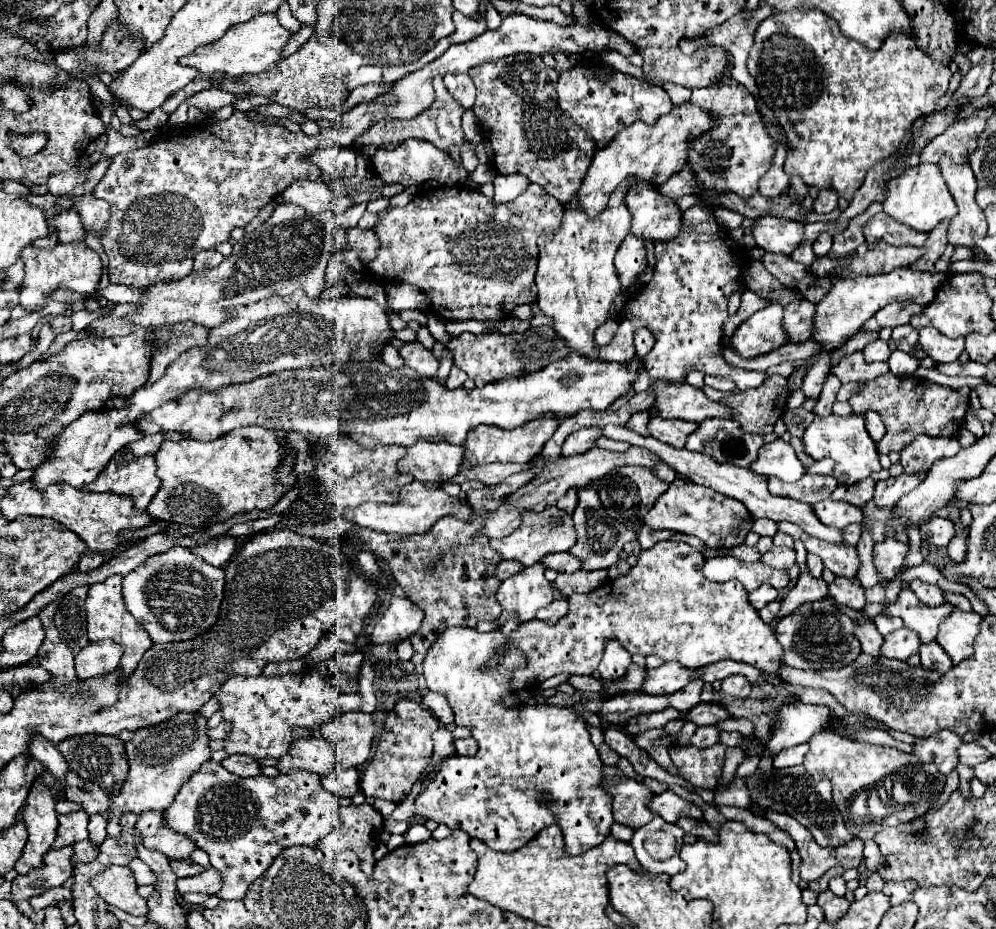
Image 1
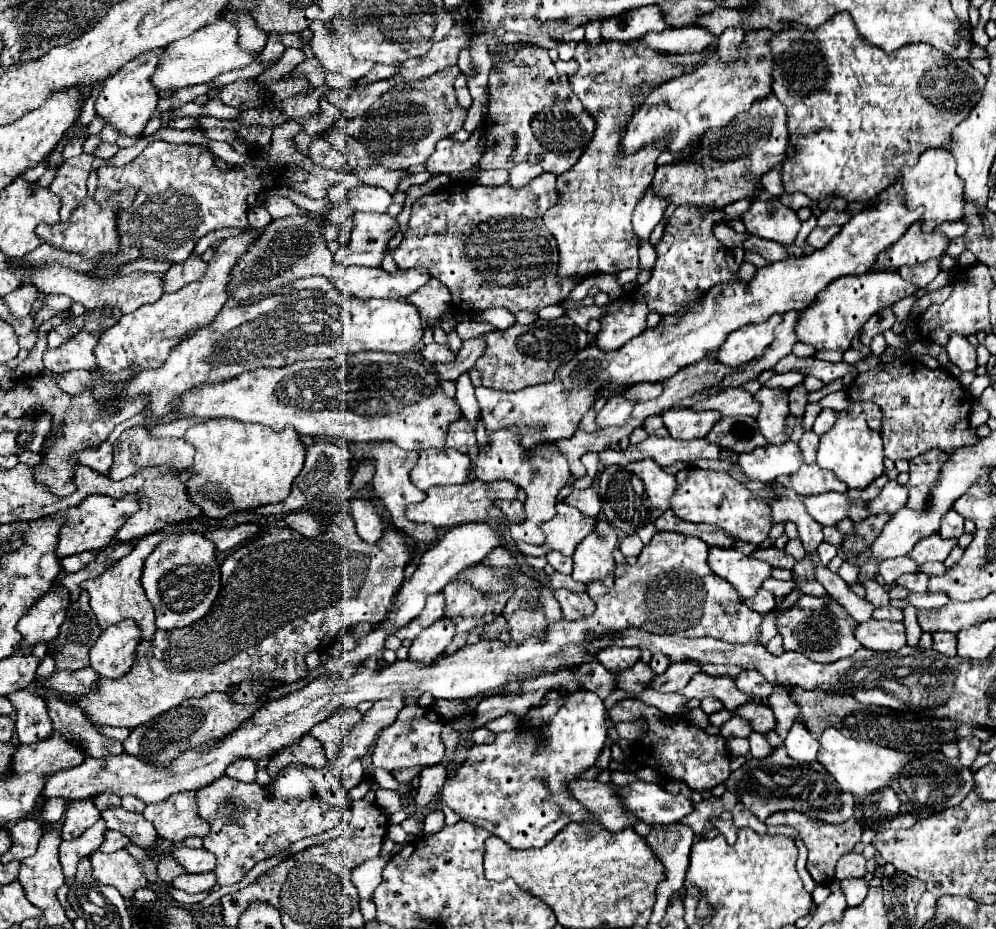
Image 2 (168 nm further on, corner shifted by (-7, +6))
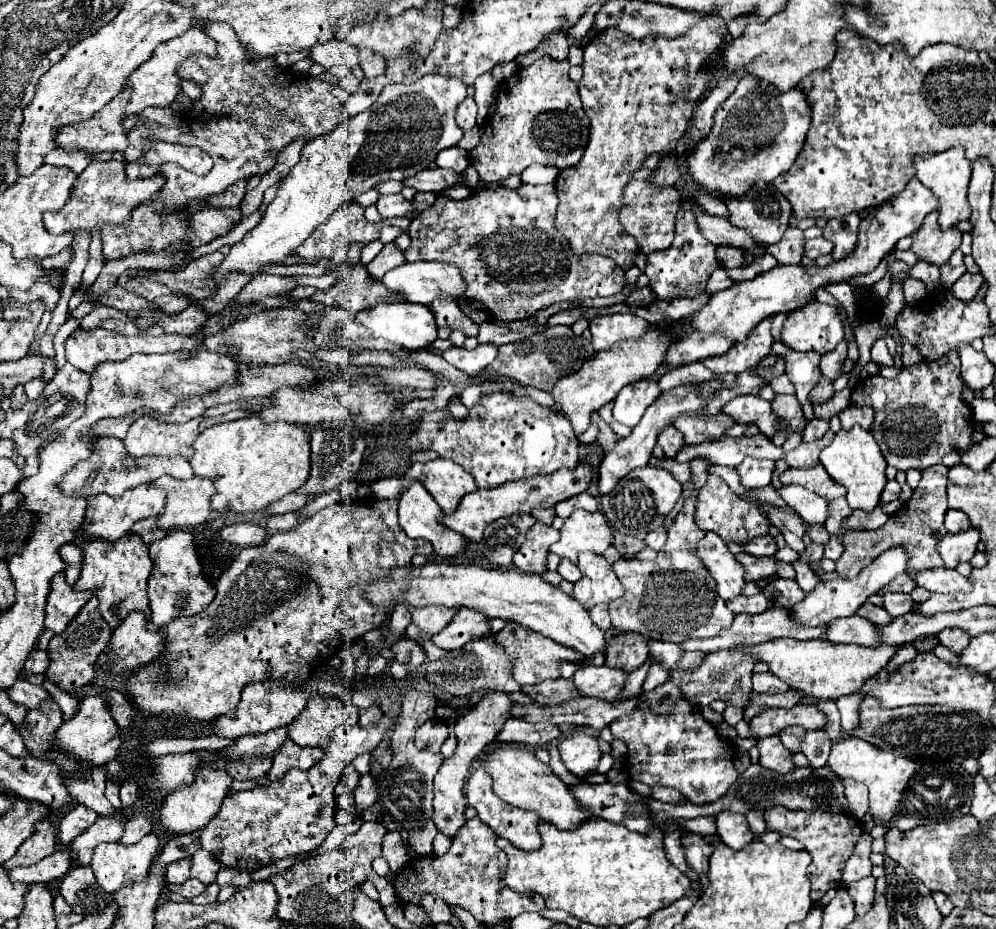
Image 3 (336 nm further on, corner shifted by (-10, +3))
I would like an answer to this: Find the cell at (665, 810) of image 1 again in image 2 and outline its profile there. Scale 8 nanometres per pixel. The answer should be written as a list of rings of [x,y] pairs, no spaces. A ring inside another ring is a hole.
[[[636,781],[628,787],[616,787],[622,793],[626,807],[632,809],[640,821],[654,825],[668,825],[680,821],[694,811],[692,801],[682,793],[670,793],[658,783]]]

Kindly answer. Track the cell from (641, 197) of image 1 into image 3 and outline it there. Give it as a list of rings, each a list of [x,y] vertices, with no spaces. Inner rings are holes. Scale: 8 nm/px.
[[[745,76],[717,110],[713,132],[697,144],[685,164],[701,188],[741,196],[749,184],[755,184],[757,180],[773,182],[781,172],[793,166],[803,148],[809,124],[811,104],[799,88],[781,92],[769,82]]]

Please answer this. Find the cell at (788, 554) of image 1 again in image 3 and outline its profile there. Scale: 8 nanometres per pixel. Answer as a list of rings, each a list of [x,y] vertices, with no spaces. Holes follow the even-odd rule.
[[[737,554],[739,564],[745,568],[745,582],[753,582],[765,576],[773,576],[777,572],[777,564],[773,558],[755,558],[751,554]]]

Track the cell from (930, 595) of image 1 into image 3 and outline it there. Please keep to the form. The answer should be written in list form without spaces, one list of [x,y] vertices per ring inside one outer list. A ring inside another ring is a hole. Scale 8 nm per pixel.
[[[899,574],[893,582],[889,582],[885,588],[879,590],[879,594],[883,596],[885,592],[911,592],[917,584],[907,576],[907,574]]]

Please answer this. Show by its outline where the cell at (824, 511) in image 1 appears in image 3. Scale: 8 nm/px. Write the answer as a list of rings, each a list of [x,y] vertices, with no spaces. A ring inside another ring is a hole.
[[[781,486],[777,488],[777,494],[787,502],[787,506],[797,510],[807,524],[825,524],[827,502],[821,500],[821,496],[807,492],[801,486]]]

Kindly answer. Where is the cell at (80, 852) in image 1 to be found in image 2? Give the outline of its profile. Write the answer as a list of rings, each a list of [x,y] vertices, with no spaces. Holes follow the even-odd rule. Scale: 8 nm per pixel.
[[[108,829],[108,831],[104,833],[104,841],[102,841],[102,845],[98,847],[98,851],[112,853],[112,851],[124,849],[128,843],[130,843],[128,837],[122,837],[122,833],[118,833],[118,831],[110,831],[110,829]]]

